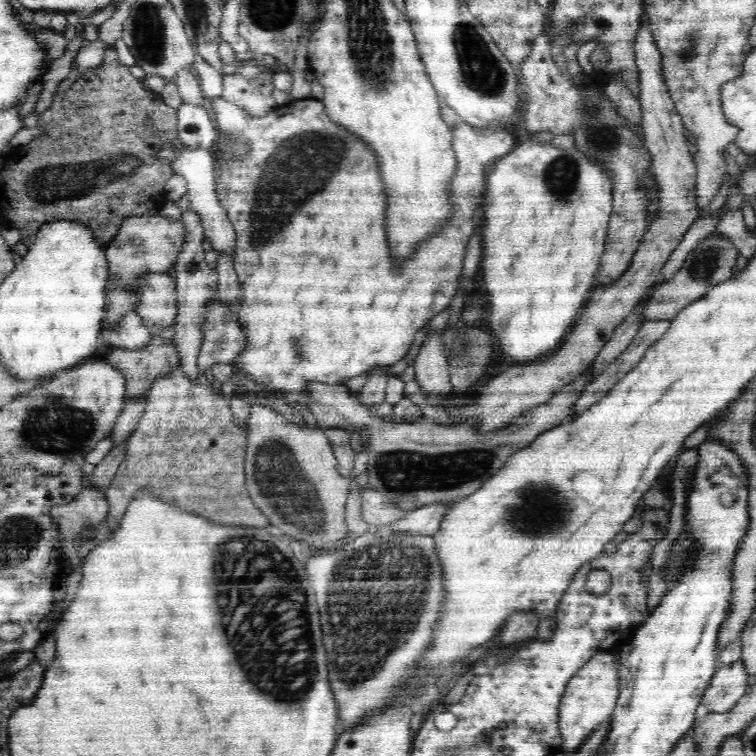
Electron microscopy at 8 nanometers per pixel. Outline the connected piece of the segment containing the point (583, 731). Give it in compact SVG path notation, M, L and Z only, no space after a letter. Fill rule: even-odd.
M596 652L565 686L558 709L563 752L570 754L578 750L584 740L589 738L599 725L611 718L619 697L620 676L617 667L614 666L616 659L618 661L618 658L614 658L611 653Z

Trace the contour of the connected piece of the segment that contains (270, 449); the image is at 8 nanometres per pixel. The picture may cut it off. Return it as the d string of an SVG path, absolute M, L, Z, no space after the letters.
M250 400L252 412L246 423L248 430L246 449L246 490L251 501L262 511L269 524L280 528L292 538L302 538L306 544L312 544L316 550L334 550L341 541L352 535L346 526L344 506L350 494L353 478L340 475L337 461L323 430L302 428L290 424L282 415Z

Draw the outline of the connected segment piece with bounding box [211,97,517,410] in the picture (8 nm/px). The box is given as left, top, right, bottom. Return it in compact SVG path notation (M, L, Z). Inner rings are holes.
M224 97L213 98L211 102L212 108L214 108L214 116L216 116L216 122L218 123L217 128L220 128L221 133L226 133L228 143L230 145L246 143L250 147L250 154L246 154L244 158L235 158L229 150L222 152L222 161L220 161L215 188L218 200L227 212L229 221L236 233L236 250L233 256L233 265L243 290L243 298L240 300L237 314L239 314L239 322L241 323L242 332L245 334L247 345L236 362L238 363L238 368L244 374L251 376L253 380L256 380L256 383L259 383L258 388L263 386L267 390L265 391L265 397L270 400L280 400L286 405L298 406L300 410L304 410L304 408L307 408L305 406L307 392L304 391L304 386L308 382L344 385L344 380L370 373L374 368L390 367L406 356L406 352L410 350L412 340L415 339L414 334L425 326L434 314L438 314L440 310L444 310L452 302L452 297L456 294L459 282L458 277L462 272L462 260L464 260L468 239L474 233L472 214L474 214L476 205L479 204L478 196L484 195L483 192L487 186L486 176L492 164L514 148L517 132L504 129L504 127L496 126L495 124L490 128L476 128L463 121L458 121L456 126L450 127L450 131L453 134L454 153L456 153L456 161L458 161L456 174L450 180L451 188L449 189L452 190L452 204L456 206L454 218L448 224L446 230L442 230L440 234L434 234L434 238L428 238L426 242L422 242L418 252L402 268L394 268L392 260L390 260L390 252L388 252L388 242L386 242L386 226L384 226L384 210L386 210L384 200L386 200L386 194L384 194L384 184L380 180L378 159L373 150L357 134L352 134L349 130L332 122L327 117L322 101L314 98L294 99L290 103L277 105L268 114L264 114L261 117L250 116L245 110L224 99Z

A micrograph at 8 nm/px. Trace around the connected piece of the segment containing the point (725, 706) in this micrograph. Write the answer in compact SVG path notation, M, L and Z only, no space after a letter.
M744 661L719 664L701 700L704 713L729 711L749 689L749 675Z

